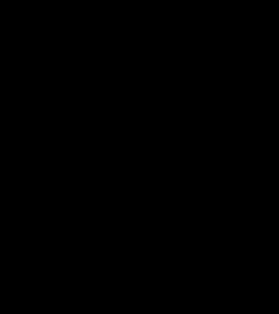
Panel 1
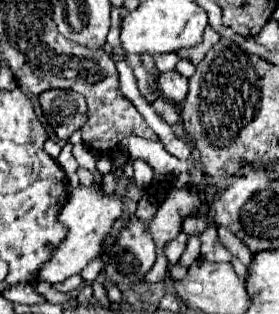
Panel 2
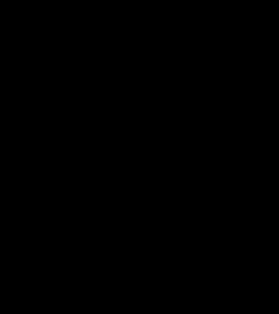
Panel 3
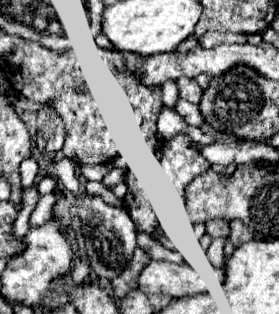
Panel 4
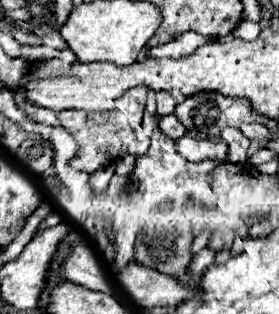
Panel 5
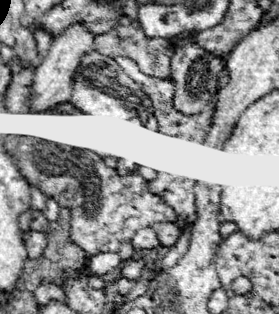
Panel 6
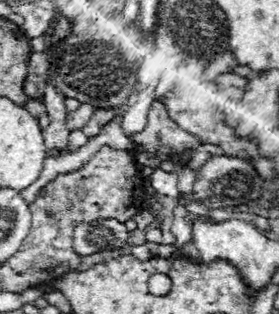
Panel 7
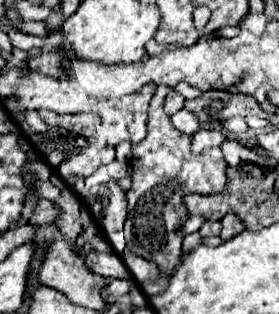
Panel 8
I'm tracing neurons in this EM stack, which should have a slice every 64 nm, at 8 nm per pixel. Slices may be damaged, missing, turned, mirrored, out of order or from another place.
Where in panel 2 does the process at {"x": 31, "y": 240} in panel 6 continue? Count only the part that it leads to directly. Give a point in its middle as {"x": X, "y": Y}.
{"x": 237, "y": 247}

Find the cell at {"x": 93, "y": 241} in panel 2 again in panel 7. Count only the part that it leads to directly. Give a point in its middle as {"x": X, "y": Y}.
{"x": 256, "y": 256}

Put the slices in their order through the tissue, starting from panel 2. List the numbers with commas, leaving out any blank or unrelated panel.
2, 7, 4, 5, 8, 6

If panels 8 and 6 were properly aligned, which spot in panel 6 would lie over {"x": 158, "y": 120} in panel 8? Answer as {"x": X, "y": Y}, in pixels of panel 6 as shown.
{"x": 159, "y": 214}

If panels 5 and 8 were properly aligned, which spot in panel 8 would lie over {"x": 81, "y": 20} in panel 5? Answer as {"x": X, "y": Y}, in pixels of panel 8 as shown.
{"x": 91, "y": 13}

